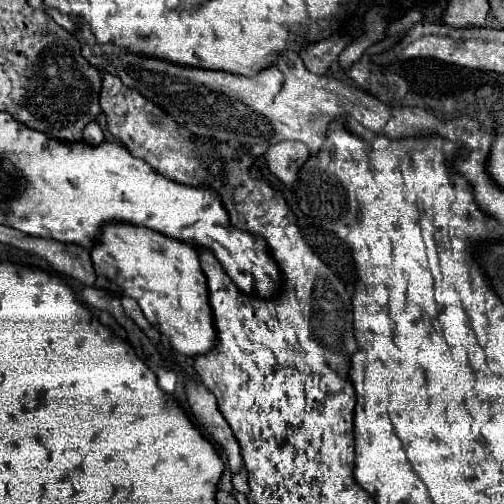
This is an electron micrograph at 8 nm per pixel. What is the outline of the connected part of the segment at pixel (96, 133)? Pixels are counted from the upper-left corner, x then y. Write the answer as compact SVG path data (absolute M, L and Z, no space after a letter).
M91 121L85 125L83 129L83 141L87 141L89 145L99 145L103 141L103 131L99 127L97 121Z

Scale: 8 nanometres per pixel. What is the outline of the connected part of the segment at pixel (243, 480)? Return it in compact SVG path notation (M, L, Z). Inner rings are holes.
M241 467L241 471L239 471L239 473L233 473L231 483L233 483L233 489L235 489L235 491L239 491L239 493L247 495L249 485L247 485L247 471L245 471L245 467Z

